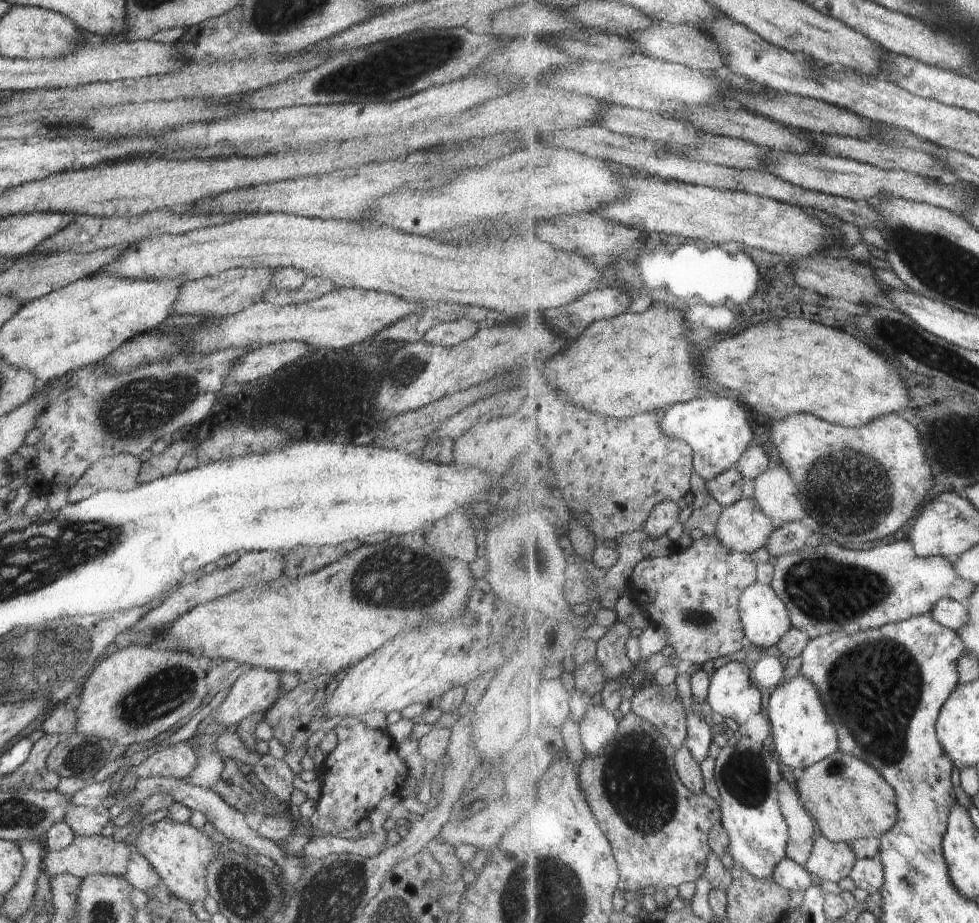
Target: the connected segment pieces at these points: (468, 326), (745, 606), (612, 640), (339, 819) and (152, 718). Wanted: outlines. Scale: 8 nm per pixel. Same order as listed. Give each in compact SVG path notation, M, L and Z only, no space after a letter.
M468 319L443 322L430 328L421 340L434 346L452 347L472 338L476 334L476 330L478 330L478 326Z
M758 581L750 586L740 602L748 643L758 648L776 646L795 627L787 602L771 584Z
M618 620L599 640L597 658L604 666L609 680L624 680L634 670L635 665L628 658L626 649L626 642L630 638L631 631L632 628L624 624L624 620Z
M346 717L333 729L337 746L327 754L324 766L317 770L321 795L315 814L307 820L317 833L355 828L360 820L369 818L384 796L398 795L409 776L408 766L398 755L397 742L386 729L374 729L354 717Z
M140 644L118 649L102 658L82 686L79 704L74 708L74 733L97 740L106 738L116 745L130 746L152 740L158 734L170 730L176 722L194 712L207 694L207 674L204 668L200 668L197 659L198 656L192 653L168 649L154 650L150 646Z

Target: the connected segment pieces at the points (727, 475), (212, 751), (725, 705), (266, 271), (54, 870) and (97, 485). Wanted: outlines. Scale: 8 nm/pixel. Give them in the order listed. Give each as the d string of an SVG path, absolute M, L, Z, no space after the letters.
M738 468L730 469L712 482L707 483L709 494L721 504L722 507L728 508L736 502L742 500L743 486L746 482L744 474Z
M212 720L204 733L198 736L200 744L195 751L198 756L198 766L186 778L182 778L186 784L212 789L220 780L222 770L224 770L224 762L222 762L222 754L218 754L218 750L214 748L214 742L224 730L226 730L226 726L220 726L218 722Z
M736 661L716 670L710 678L708 703L716 719L733 718L745 725L754 714L762 712L762 692L750 678L748 662Z
M268 267L228 269L220 274L186 282L180 288L176 306L172 306L172 314L192 314L192 316L208 318L208 316L228 316L246 310L253 304L264 301L264 294L273 285L274 270L276 268Z
M75 836L74 842L68 848L60 851L45 850L43 858L43 869L48 878L63 874L71 874L80 880L94 874L114 874L126 876L128 860L132 856L132 846L125 842L116 841L113 836Z
M120 453L102 458L81 475L74 486L70 487L67 494L67 502L72 504L82 502L82 500L90 498L96 492L106 490L107 488L118 492L128 492L138 484L140 468L142 468L140 458L138 456L132 456L132 454Z

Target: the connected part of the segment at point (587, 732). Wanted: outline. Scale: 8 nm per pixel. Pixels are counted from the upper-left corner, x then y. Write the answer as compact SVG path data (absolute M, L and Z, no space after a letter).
M602 701L589 706L589 710L581 720L580 728L588 755L600 756L604 748L612 742L612 738L618 734L620 723Z

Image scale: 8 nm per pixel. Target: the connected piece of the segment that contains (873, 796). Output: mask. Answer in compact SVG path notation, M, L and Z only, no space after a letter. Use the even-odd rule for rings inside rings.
M838 752L829 756L814 766L805 770L803 777L796 783L804 806L816 819L818 829L823 834L836 842L856 842L861 838L884 838L890 830L899 824L900 806L896 806L896 790L886 782L886 778L870 764L862 762L852 754ZM834 790L848 790L846 798L840 798L840 792Z

